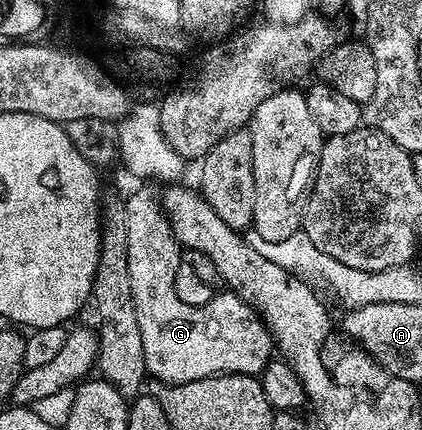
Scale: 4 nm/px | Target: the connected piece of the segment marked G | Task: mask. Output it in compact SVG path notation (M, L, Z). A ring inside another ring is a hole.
M138 185L131 193L130 199L125 200L124 217L124 225L128 227L128 273L132 276L132 297L136 305L136 321L140 321L147 376L169 384L207 379L209 375L261 376L264 368L272 362L276 348L266 323L253 307L229 289L223 290L223 295L222 292L215 294L214 299L203 307L189 307L176 297L176 269L184 262L184 255L177 242L158 243L158 227L167 226L166 213L159 192L150 187L153 186Z

